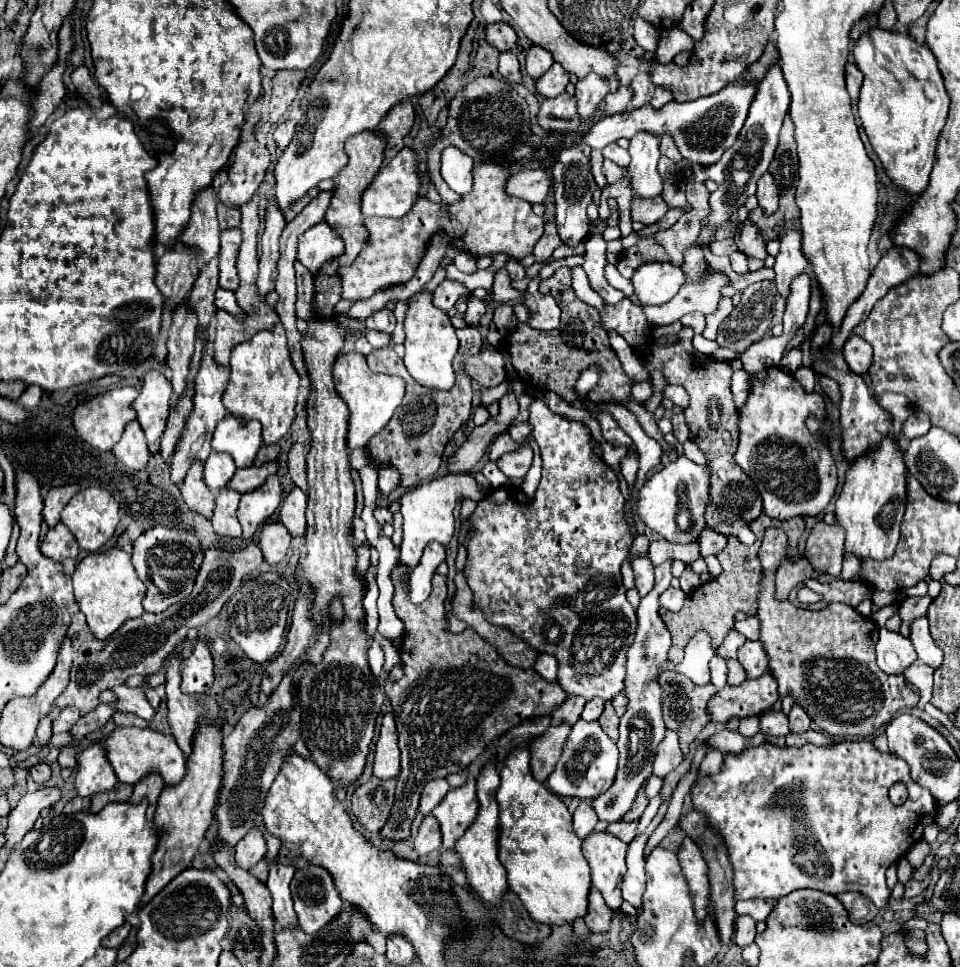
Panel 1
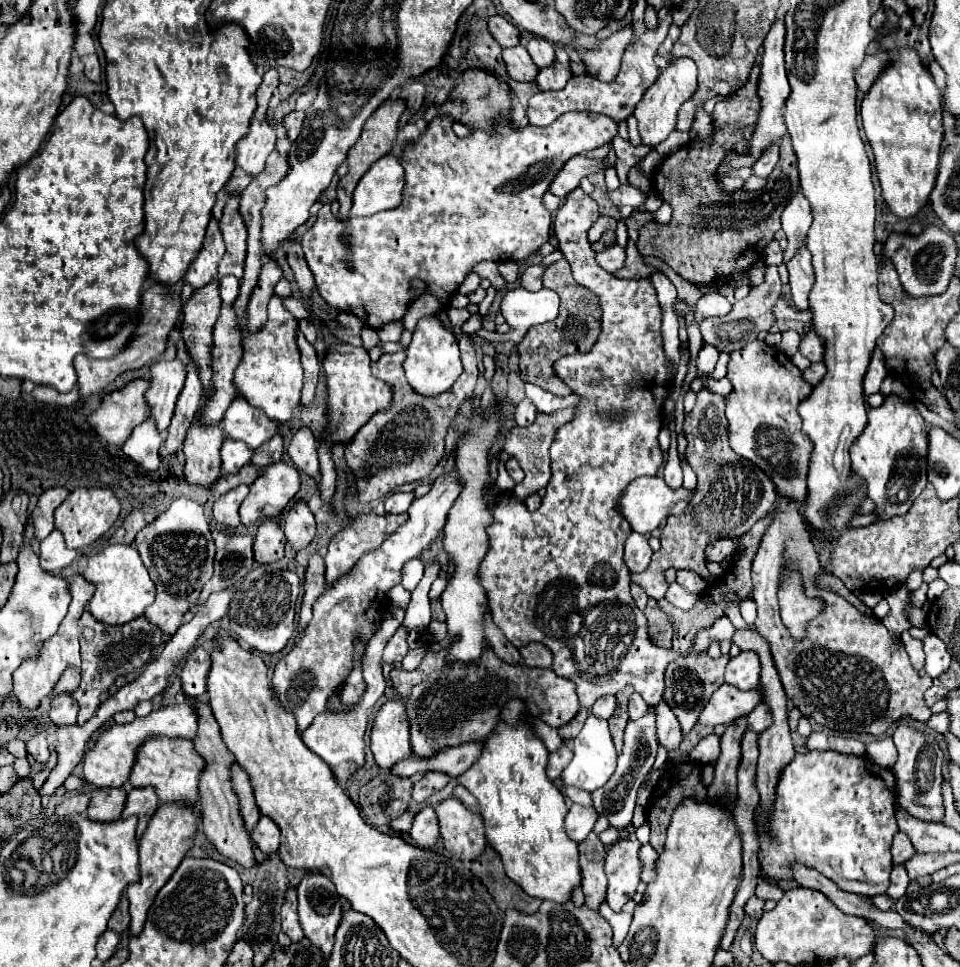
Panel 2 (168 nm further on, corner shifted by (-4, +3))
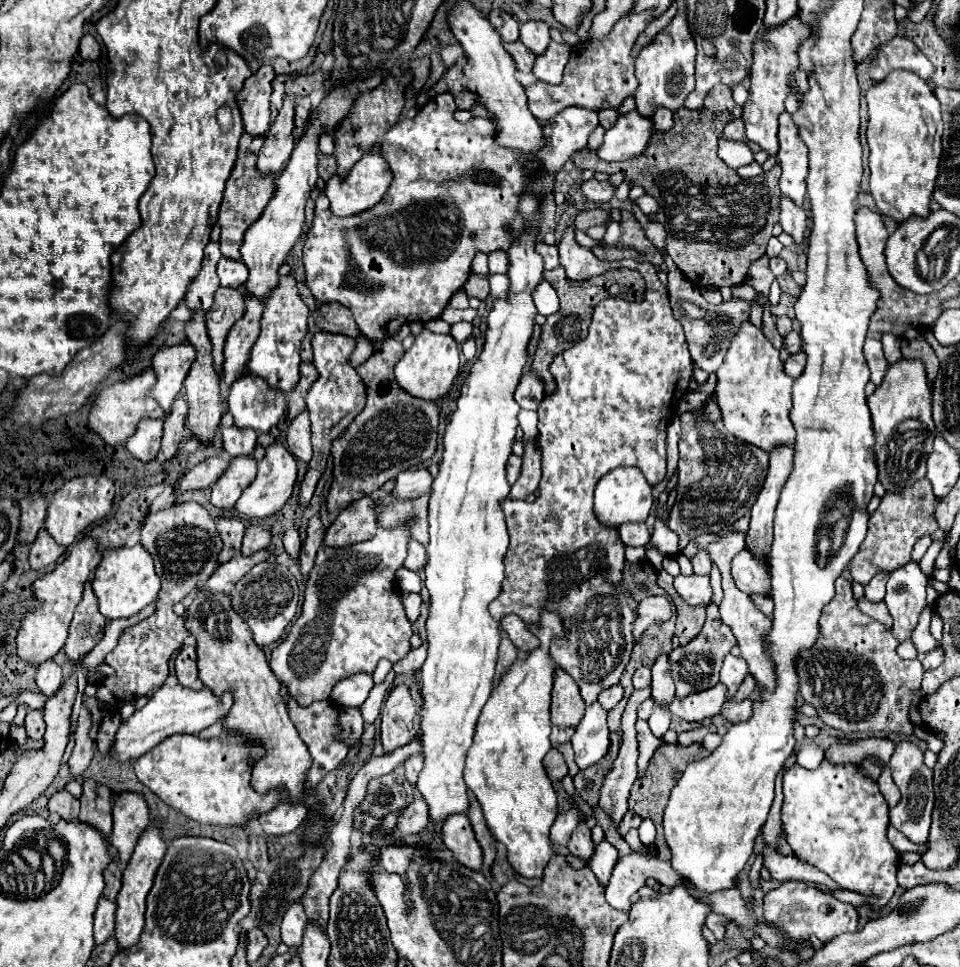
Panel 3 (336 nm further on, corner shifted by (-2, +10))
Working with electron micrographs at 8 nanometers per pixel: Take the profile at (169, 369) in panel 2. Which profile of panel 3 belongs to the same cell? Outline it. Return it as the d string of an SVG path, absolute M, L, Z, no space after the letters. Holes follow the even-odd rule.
M189 342L165 346L155 354L153 370L157 374L157 384L151 388L151 392L153 398L161 404L161 408L165 408L167 412L171 410L175 396L183 388L183 380L193 360L195 360L195 348Z

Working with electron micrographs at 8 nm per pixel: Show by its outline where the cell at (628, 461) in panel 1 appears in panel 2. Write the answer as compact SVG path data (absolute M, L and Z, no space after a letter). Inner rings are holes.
M631 533L625 541L625 563L631 573L643 573L649 567L651 561L651 547L647 545L647 535Z

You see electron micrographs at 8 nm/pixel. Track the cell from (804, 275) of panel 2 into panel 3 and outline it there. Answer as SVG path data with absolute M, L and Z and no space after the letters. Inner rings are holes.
M781 196L779 200L781 204L781 226L783 226L783 232L791 234L795 244L803 246L803 232L805 232L805 226L807 226L807 212L803 208L797 208L797 204L793 204L793 200L789 200L787 196Z

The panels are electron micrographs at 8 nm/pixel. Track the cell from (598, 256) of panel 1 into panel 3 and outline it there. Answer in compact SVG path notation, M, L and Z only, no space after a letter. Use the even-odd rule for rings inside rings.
M659 108L653 114L653 120L655 120L653 130L669 130L673 126L673 112L667 110L667 108Z

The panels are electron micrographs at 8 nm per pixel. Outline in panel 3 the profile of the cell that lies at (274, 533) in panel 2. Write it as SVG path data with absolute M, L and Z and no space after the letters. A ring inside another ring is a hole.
M255 524L255 526L249 526L247 532L245 532L245 536L243 536L241 554L243 556L251 556L253 552L269 548L269 546L271 546L271 532L265 526Z

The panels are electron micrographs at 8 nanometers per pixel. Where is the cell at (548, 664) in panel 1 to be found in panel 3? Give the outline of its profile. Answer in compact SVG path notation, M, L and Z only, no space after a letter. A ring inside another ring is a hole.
M517 614L503 616L501 618L501 628L507 632L507 636L517 646L519 652L529 652L529 650L533 650L539 644L539 640L525 628L523 620Z

